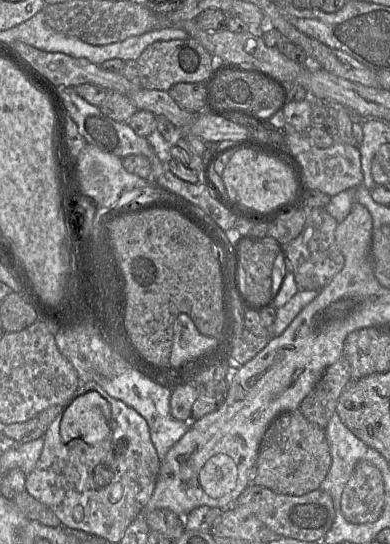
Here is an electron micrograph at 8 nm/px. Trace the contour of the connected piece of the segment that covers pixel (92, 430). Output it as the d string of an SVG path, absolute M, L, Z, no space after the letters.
M88 392L64 406L60 424L61 440L68 447L79 446L83 441L89 446L104 441L111 430L110 404L97 392Z

